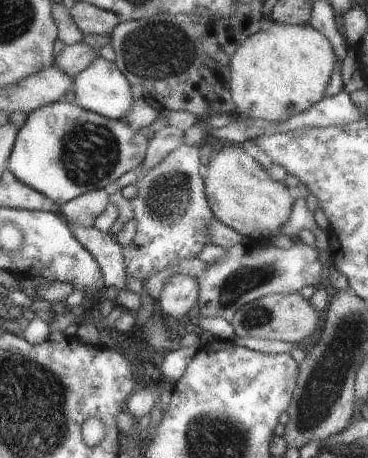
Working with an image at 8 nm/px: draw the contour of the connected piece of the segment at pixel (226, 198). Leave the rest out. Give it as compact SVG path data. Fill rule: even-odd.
M237 144L226 145L212 153L203 167L203 192L212 216L245 237L246 242L263 241L264 235L266 241L280 237L278 231L289 218L295 199L282 182L272 180L254 161L251 151Z

